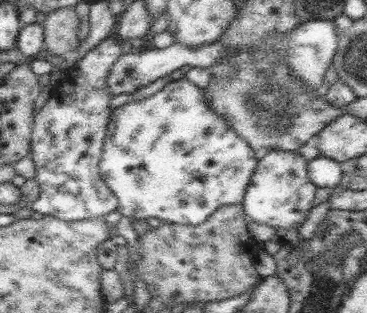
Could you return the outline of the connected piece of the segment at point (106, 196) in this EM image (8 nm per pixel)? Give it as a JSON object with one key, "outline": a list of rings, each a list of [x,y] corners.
{"outline":[[[113,35],[100,45],[91,49],[85,57],[62,72],[61,79],[53,86],[49,100],[36,112],[31,145],[35,145],[36,167],[35,181],[39,184],[40,194],[31,203],[30,208],[44,216],[55,216],[65,221],[79,221],[94,216],[104,216],[115,211],[118,206],[117,196],[103,181],[99,171],[99,160],[105,145],[107,124],[113,110],[109,109],[109,101],[113,98],[106,83],[115,61],[123,55],[120,40]]]}

